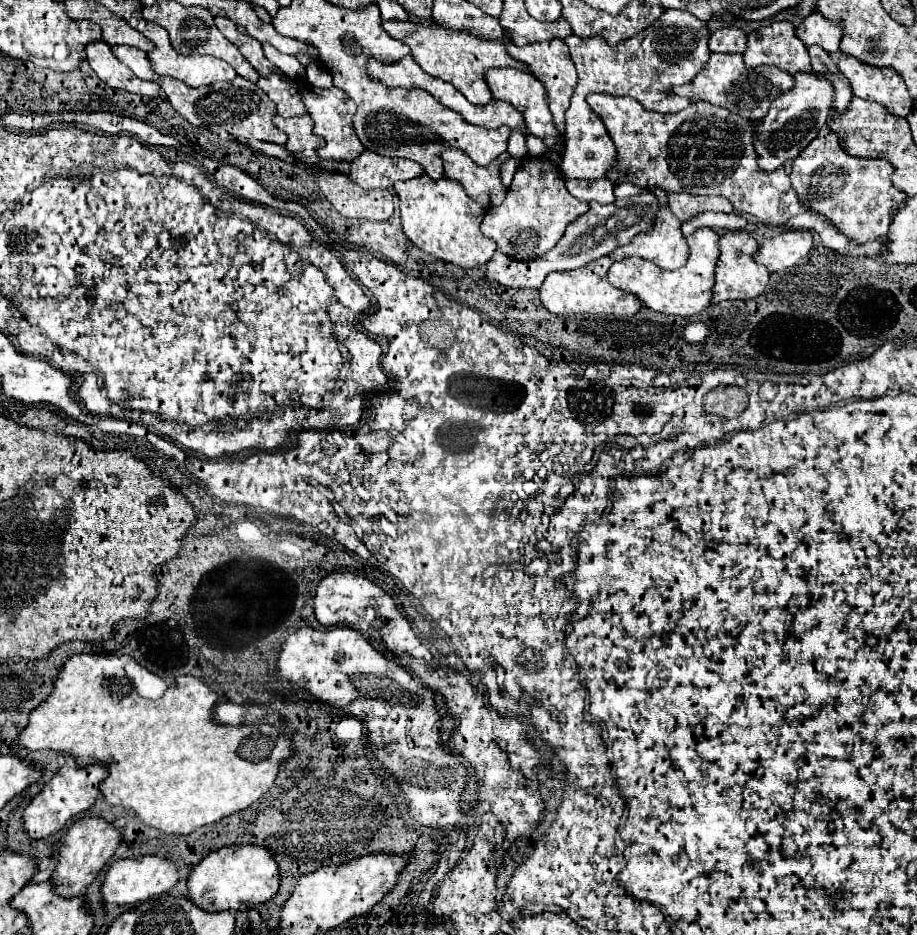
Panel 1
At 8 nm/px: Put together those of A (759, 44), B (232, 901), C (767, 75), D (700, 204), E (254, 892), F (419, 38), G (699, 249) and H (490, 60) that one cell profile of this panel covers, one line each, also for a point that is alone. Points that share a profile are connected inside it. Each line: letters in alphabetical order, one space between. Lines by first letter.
A
B E
C
D
F H
G

